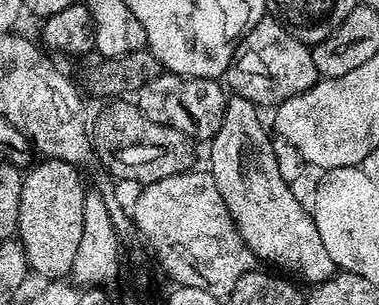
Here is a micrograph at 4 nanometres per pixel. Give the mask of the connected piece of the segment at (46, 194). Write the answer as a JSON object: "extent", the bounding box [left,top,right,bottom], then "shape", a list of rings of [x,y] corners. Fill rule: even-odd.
{"extent":[16,157,87,280],"shape":[[[43,157],[41,161],[22,174],[16,238],[24,248],[27,267],[33,273],[35,270],[45,280],[62,280],[70,274],[76,248],[80,248],[87,187],[82,186],[79,167],[55,158]]]}

